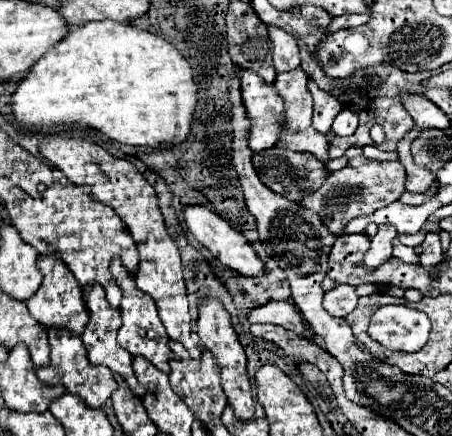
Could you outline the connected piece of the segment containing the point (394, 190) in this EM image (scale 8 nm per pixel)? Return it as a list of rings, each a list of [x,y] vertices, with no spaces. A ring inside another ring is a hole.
[[[360,155],[350,159],[344,169],[330,173],[320,189],[302,195],[298,205],[314,211],[322,219],[322,223],[326,223],[326,229],[330,229],[332,235],[344,235],[350,219],[372,215],[376,209],[396,201],[404,193],[404,181],[406,171],[400,161],[372,161]]]

